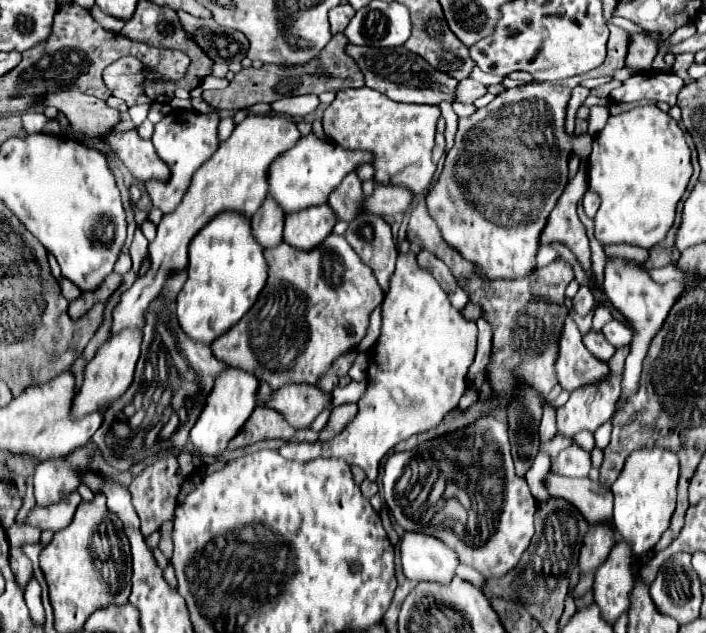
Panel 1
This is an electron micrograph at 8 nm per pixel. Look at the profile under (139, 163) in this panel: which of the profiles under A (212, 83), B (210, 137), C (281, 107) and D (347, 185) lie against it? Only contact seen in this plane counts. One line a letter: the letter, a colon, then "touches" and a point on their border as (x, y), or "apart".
A: apart
B: touches (163, 161)
C: apart
D: apart

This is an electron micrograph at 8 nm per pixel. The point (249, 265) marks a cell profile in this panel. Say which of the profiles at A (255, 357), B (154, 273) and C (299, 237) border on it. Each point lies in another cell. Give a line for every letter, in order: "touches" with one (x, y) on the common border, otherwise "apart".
A: touches (254, 301)
B: touches (207, 225)
C: apart

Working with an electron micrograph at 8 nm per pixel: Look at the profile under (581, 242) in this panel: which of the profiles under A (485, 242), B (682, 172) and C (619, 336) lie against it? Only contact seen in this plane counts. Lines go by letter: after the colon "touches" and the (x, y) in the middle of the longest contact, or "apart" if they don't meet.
A: touches (550, 213)
B: touches (586, 181)
C: touches (624, 324)

